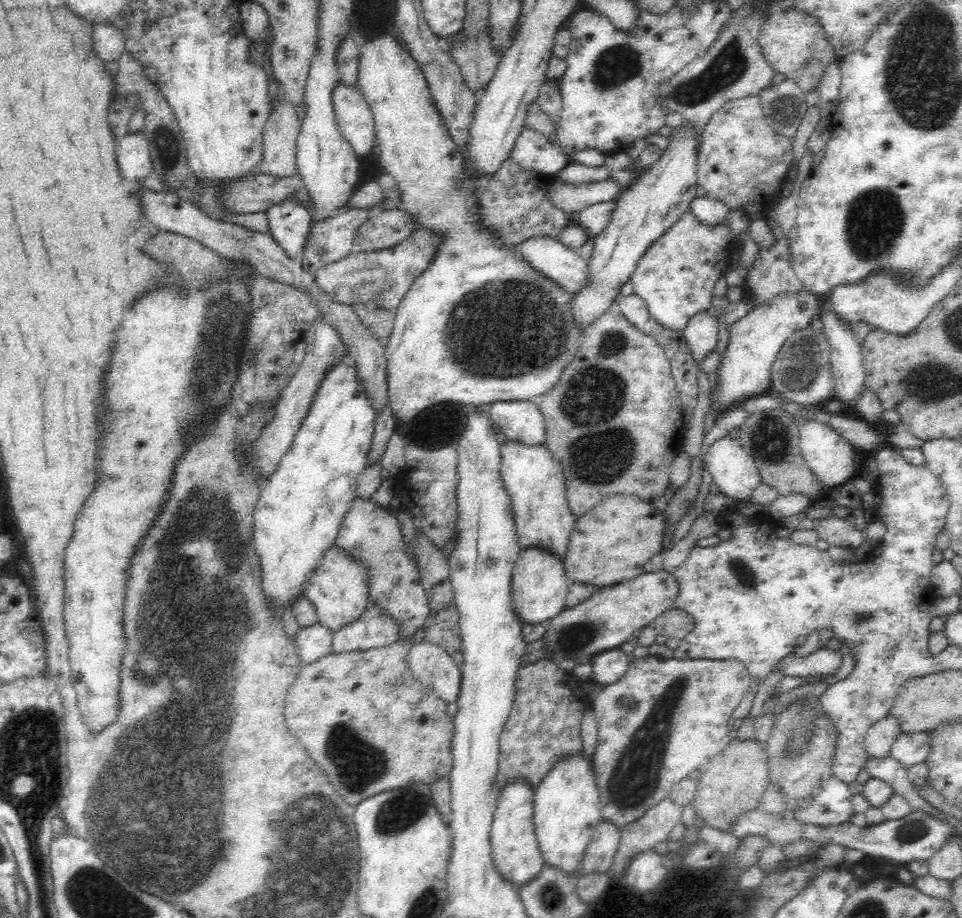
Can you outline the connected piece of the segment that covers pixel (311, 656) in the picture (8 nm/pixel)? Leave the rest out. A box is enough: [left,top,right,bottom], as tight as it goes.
[294,622,333,665]

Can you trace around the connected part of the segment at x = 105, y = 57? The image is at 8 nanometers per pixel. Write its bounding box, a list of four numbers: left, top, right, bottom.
[93,24,125,62]

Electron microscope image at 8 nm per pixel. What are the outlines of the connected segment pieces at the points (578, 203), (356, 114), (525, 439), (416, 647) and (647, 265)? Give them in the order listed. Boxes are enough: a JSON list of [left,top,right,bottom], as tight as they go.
[[548,177,625,215],[332,82,376,155],[484,401,545,446],[406,640,460,704],[631,208,738,332]]

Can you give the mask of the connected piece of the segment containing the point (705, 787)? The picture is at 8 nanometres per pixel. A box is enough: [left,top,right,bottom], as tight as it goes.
[689,739,769,833]

